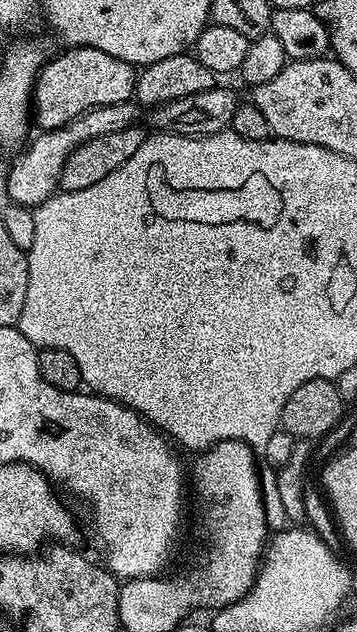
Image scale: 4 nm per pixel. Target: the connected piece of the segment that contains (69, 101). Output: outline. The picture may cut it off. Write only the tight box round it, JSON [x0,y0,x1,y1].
[32,46,137,129]

